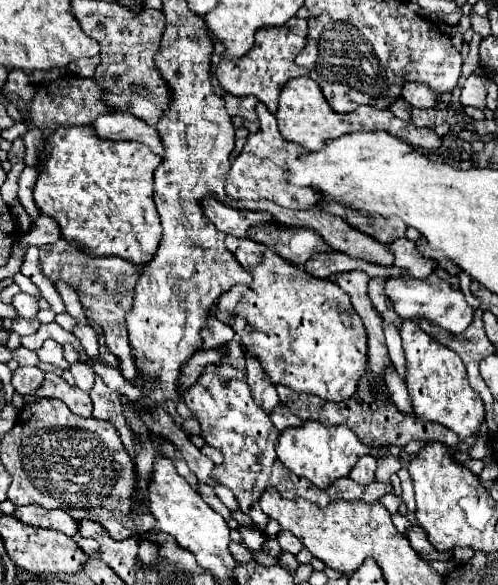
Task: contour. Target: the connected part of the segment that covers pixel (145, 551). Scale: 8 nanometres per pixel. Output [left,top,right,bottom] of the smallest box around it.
[139,540,159,564]

